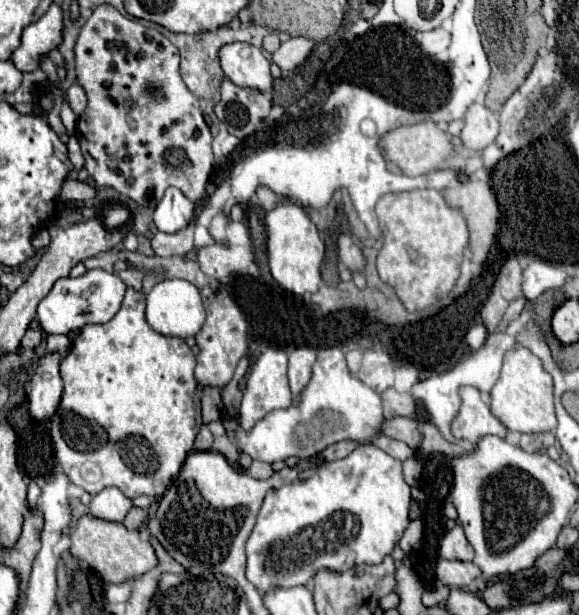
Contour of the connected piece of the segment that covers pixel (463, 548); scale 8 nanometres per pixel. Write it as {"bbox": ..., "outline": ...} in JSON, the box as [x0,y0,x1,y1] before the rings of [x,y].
{"bbox":[439,524,473,560],"outline":[[[459,524],[447,531],[439,543],[439,556],[447,560],[473,560],[473,554],[473,546]]]}

